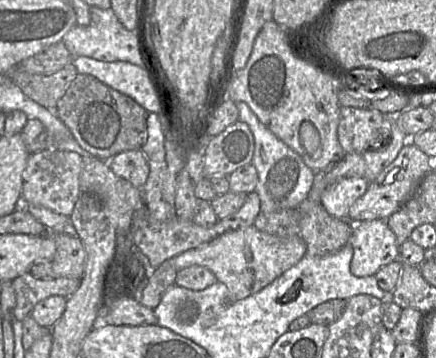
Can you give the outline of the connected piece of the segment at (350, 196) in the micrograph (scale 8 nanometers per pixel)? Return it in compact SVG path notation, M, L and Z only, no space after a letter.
M364 177L341 178L324 190L320 203L331 216L347 219L350 207L364 195L368 185Z

